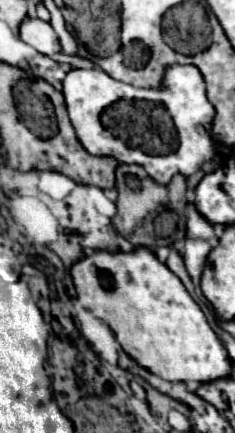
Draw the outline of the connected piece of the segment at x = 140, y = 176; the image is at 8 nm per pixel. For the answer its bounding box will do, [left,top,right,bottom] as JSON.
[113,164,187,246]

